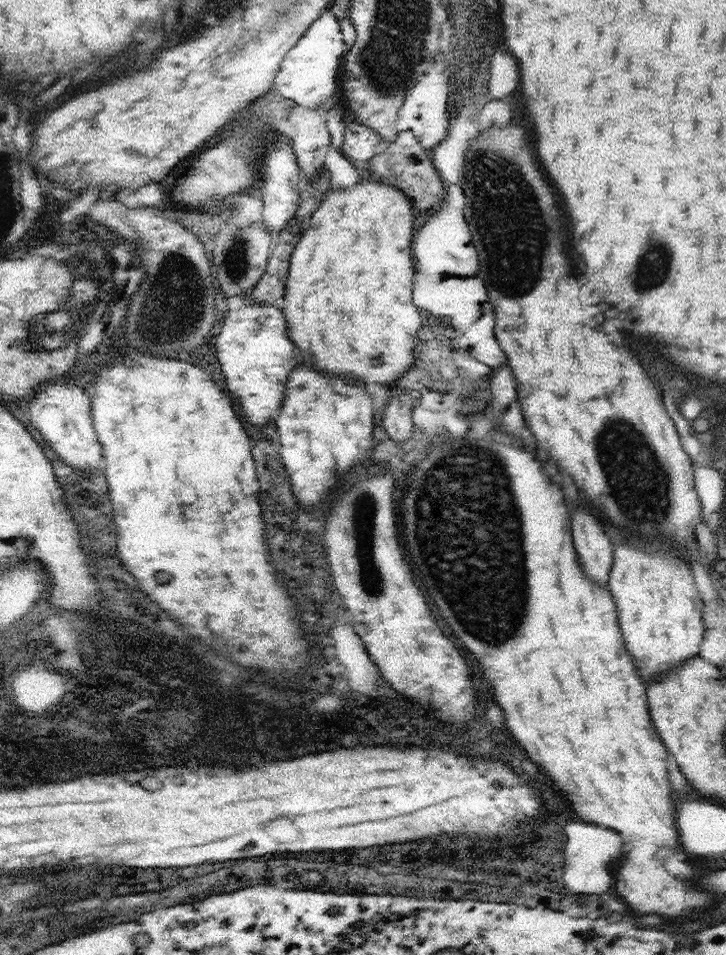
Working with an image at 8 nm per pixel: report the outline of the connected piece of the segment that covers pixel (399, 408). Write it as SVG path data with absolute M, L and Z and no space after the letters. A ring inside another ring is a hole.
M403 390L401 394L389 398L383 418L381 418L381 426L387 432L387 436L391 440L399 442L407 442L407 438L411 436L411 408L415 406L415 396L411 390Z

